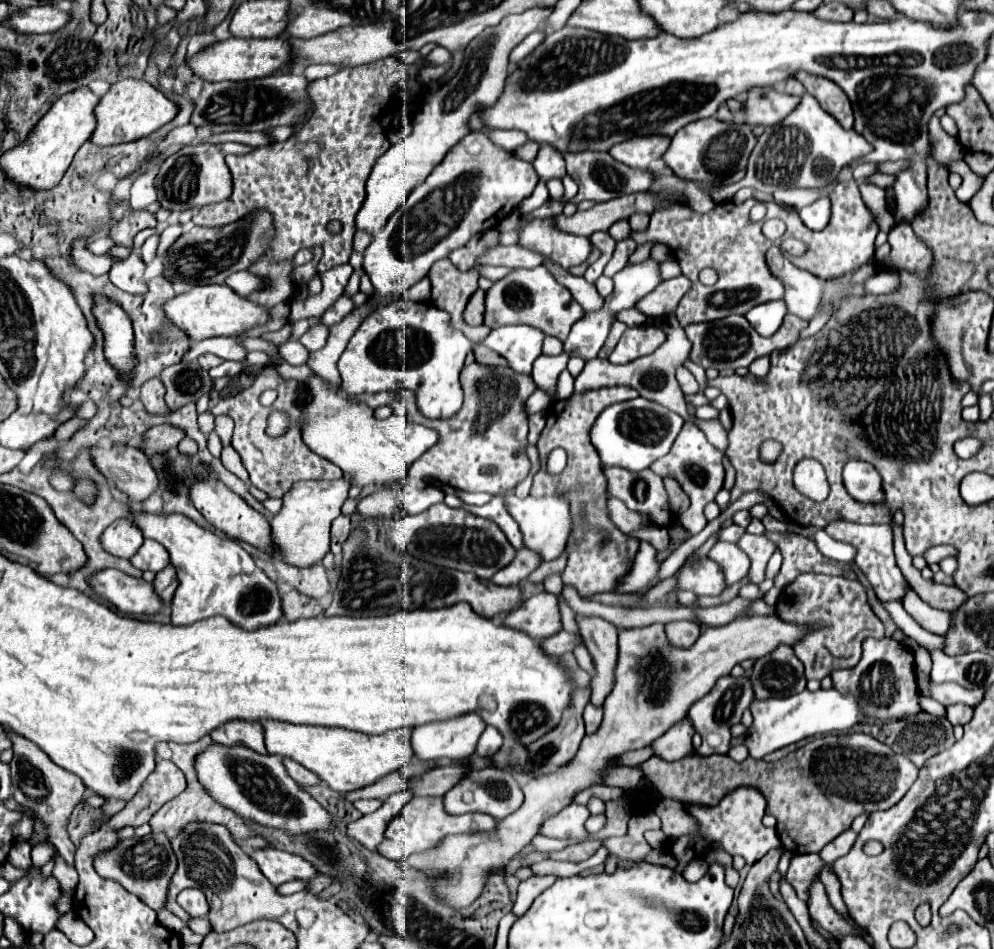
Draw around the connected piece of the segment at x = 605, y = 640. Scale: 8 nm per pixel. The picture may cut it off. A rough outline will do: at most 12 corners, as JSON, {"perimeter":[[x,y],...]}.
{"perimeter":[[576,616],[596,666],[590,702],[602,706],[612,690],[618,656],[614,624]]}

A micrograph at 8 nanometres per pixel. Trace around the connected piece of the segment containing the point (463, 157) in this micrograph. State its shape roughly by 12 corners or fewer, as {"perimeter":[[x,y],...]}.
{"perimeter":[[464,136],[364,252],[374,296],[502,222],[530,162]]}

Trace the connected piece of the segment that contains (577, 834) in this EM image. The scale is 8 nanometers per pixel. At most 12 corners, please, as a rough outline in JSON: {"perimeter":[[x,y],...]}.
{"perimeter":[[570,804],[546,818],[540,834],[588,840],[586,806]]}

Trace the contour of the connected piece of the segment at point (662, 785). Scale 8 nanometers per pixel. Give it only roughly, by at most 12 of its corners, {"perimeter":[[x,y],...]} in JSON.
{"perimeter":[[870,734],[776,762],[700,756],[638,768],[660,796],[716,806],[760,788],[792,854],[888,810],[918,768]]}

